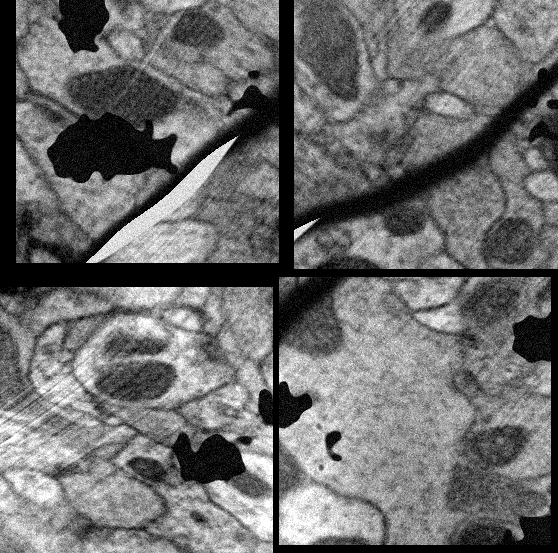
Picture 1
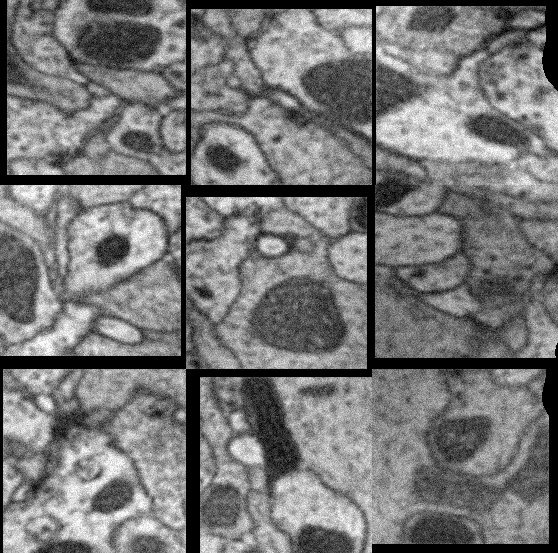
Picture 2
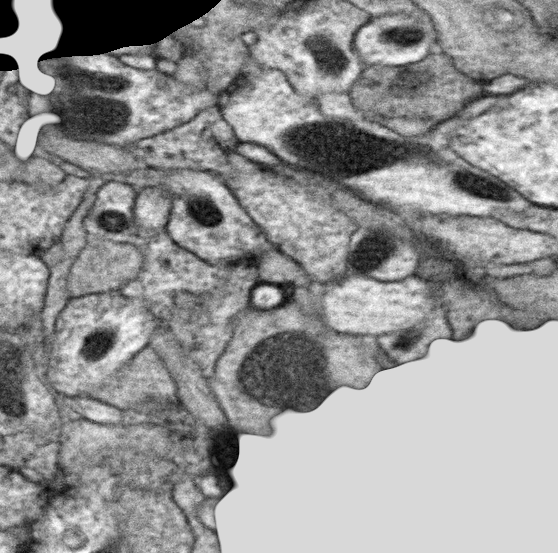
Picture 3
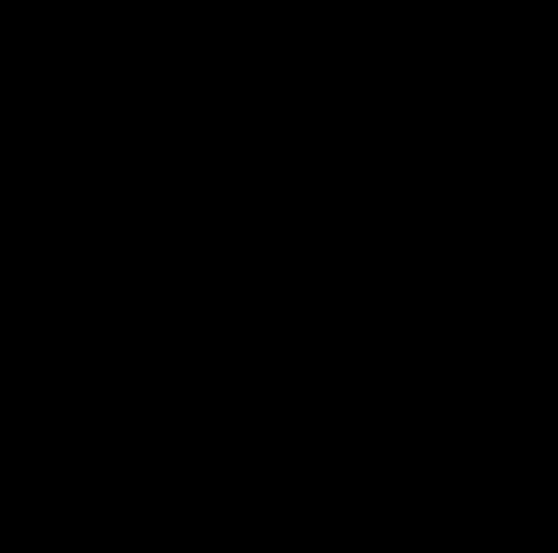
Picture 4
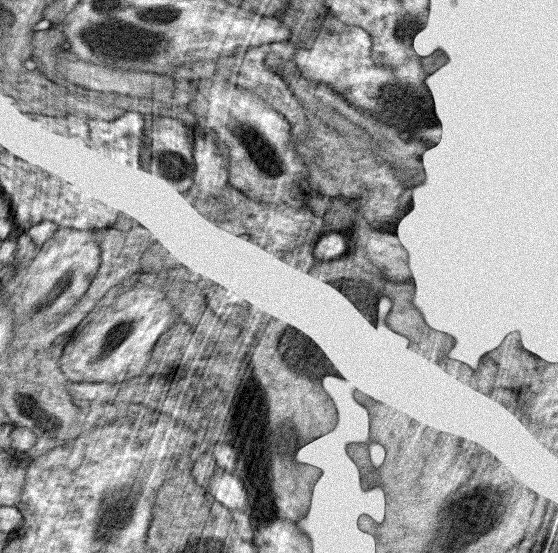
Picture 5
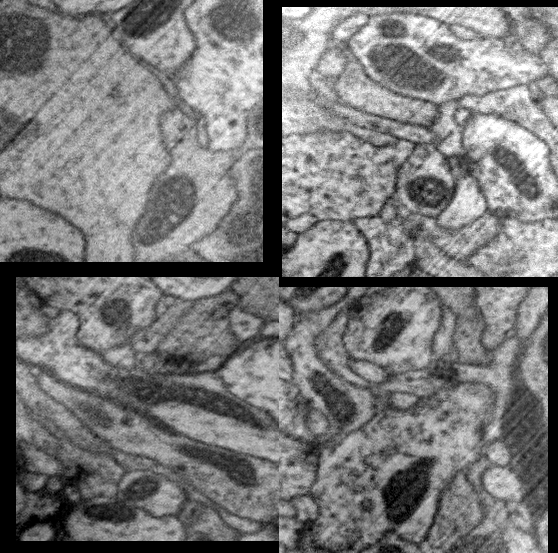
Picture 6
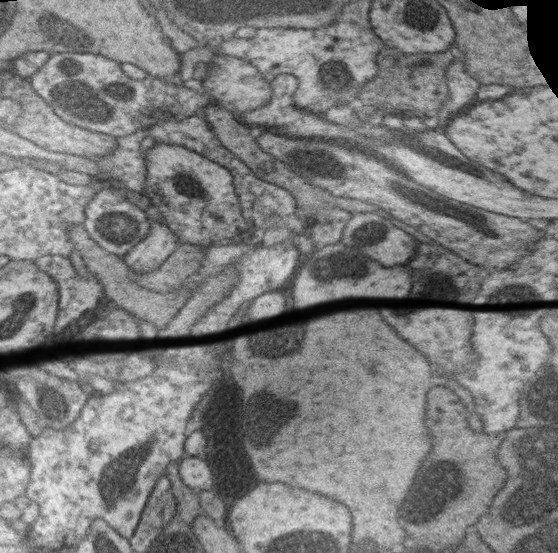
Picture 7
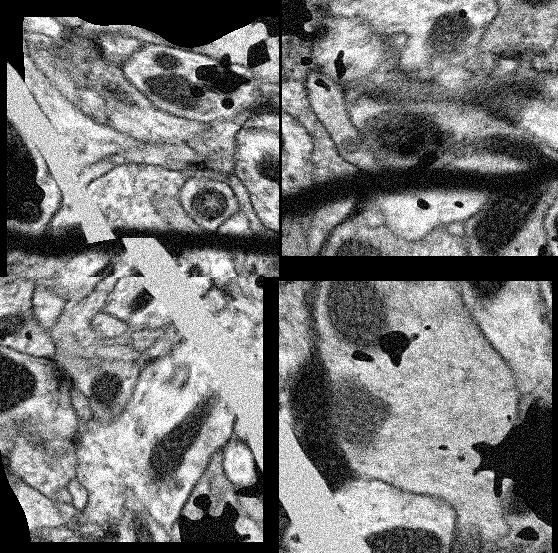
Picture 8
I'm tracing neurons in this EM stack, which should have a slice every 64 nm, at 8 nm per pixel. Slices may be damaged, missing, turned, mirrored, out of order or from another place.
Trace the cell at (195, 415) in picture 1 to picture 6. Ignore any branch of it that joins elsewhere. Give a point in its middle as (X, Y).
(516, 104)

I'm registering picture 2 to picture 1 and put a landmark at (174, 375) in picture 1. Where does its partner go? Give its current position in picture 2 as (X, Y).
(159, 37)

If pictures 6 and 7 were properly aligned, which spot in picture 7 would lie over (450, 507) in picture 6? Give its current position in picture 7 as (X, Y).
(155, 503)

